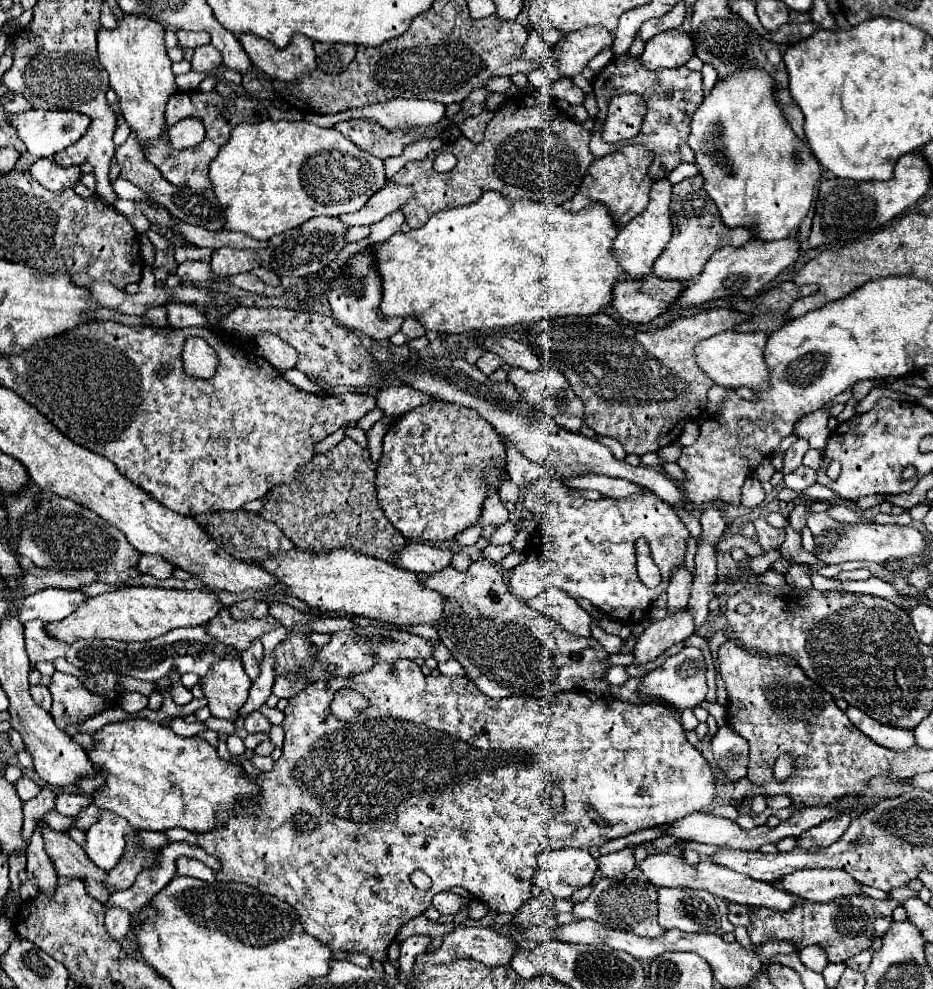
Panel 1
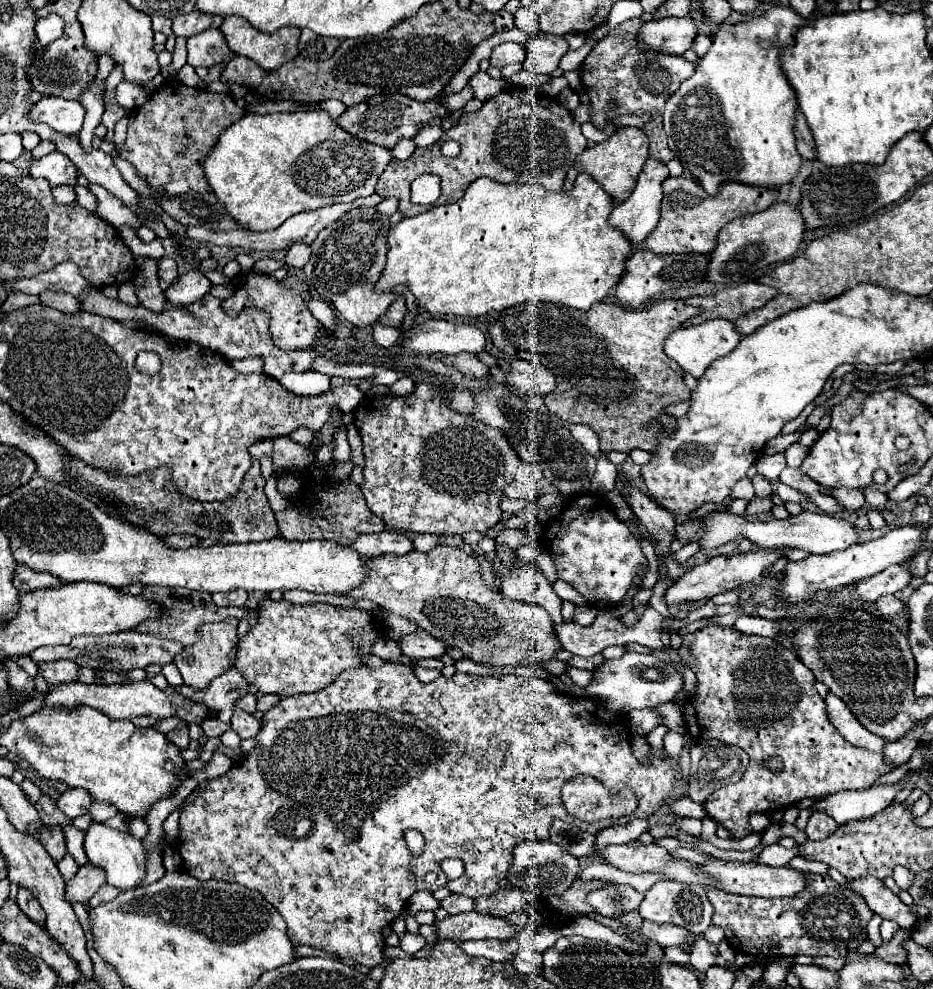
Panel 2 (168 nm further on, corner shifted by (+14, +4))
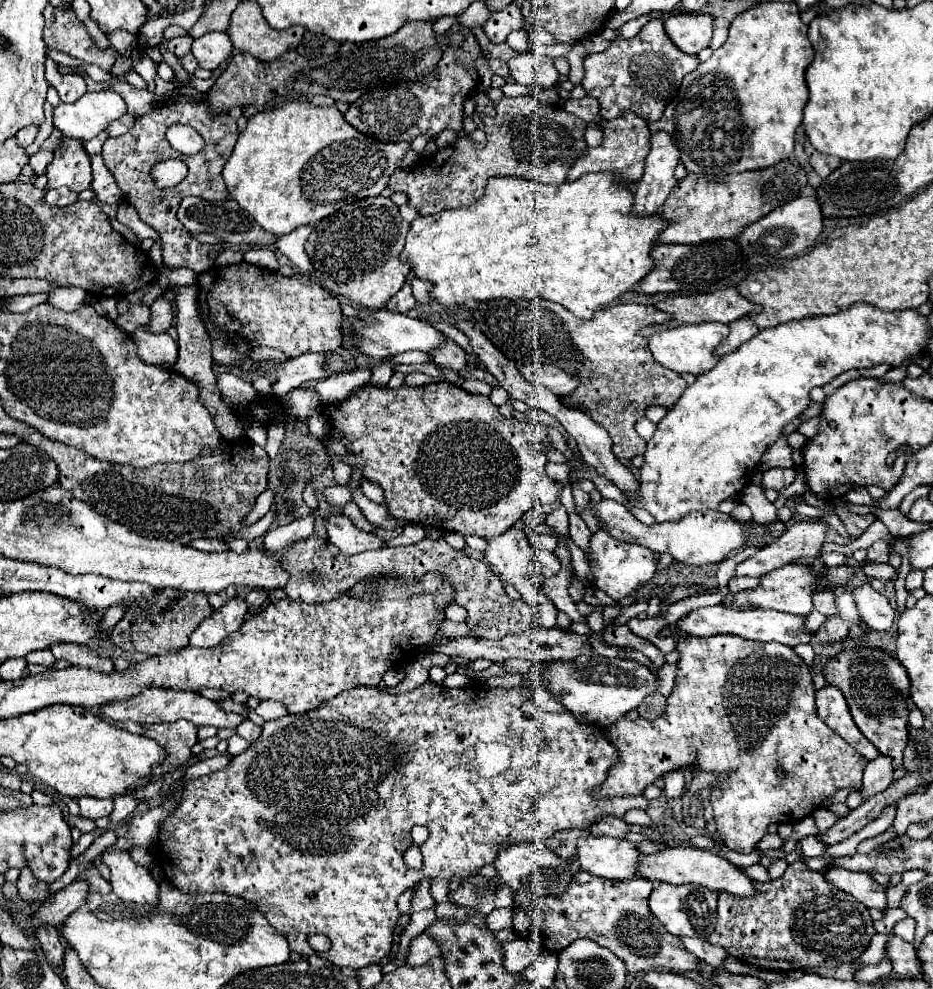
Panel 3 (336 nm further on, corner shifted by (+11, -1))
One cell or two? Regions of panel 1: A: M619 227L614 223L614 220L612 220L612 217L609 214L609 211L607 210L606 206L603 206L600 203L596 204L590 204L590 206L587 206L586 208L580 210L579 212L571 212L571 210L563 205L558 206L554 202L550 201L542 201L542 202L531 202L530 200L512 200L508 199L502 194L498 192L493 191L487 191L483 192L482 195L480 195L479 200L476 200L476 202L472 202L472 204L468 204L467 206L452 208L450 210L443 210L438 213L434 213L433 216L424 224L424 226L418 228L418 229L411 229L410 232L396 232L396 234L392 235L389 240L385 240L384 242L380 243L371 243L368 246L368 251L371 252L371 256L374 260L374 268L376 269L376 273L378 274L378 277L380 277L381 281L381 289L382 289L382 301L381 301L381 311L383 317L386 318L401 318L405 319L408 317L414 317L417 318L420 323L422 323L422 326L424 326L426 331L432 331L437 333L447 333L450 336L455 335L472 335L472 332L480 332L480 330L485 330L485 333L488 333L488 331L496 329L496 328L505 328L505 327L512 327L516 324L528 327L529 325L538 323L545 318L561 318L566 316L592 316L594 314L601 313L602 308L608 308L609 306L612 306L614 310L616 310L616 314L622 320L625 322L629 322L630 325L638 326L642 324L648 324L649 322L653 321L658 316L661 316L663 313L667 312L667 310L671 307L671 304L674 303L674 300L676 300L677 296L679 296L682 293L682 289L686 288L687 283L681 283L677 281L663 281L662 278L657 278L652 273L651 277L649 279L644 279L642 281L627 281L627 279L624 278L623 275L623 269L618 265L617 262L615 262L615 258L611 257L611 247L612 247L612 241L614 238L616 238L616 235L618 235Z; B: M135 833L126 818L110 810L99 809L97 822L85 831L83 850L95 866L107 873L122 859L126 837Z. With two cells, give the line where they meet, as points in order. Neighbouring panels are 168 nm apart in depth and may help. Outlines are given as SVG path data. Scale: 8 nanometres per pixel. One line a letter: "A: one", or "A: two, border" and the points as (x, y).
A: two, border (623, 278), (613, 286), (611, 305)
B: one

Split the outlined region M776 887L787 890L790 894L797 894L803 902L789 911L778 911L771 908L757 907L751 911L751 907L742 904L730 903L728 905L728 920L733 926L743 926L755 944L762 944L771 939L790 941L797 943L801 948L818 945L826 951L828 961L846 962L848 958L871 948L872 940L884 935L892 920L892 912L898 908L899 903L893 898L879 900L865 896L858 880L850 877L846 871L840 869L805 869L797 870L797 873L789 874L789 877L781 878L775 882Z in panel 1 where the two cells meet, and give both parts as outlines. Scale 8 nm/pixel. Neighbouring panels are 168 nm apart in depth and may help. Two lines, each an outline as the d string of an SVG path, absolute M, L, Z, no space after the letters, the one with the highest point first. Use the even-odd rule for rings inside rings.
M840 869L797 870L797 873L781 878L775 885L812 903L833 902L837 898L864 895L863 884Z
M865 895L842 897L834 899L833 902L825 903L803 901L789 911L778 911L763 907L757 907L754 911L751 911L751 907L749 906L730 903L728 905L728 920L730 920L731 924L735 927L743 926L746 928L750 940L755 945L762 944L771 939L797 943L801 948L818 945L826 951L828 961L838 963L846 962L848 958L863 952L867 948L871 948L872 940L882 937L884 933L888 931L890 924L893 922L892 912L894 912L898 906L899 903L893 898L889 897L887 900L874 900L874 898Z

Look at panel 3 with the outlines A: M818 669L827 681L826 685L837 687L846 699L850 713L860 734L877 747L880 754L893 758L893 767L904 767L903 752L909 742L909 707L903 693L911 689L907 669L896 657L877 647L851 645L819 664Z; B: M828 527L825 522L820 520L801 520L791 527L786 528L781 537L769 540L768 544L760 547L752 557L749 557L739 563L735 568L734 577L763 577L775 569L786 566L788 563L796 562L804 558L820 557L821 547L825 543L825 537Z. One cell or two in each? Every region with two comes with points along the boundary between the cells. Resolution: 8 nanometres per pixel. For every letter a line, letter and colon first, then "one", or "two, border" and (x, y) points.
A: one
B: one

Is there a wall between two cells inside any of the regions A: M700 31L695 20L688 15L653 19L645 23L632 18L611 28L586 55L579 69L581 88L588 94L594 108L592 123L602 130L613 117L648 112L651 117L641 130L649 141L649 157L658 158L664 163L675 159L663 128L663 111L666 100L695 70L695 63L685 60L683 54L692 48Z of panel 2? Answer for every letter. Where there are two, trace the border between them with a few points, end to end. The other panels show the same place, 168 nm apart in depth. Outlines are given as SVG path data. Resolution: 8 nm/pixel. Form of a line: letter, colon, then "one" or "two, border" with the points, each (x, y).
A: two, border (642, 22), (638, 30), (638, 42), (641, 46), (682, 56)

